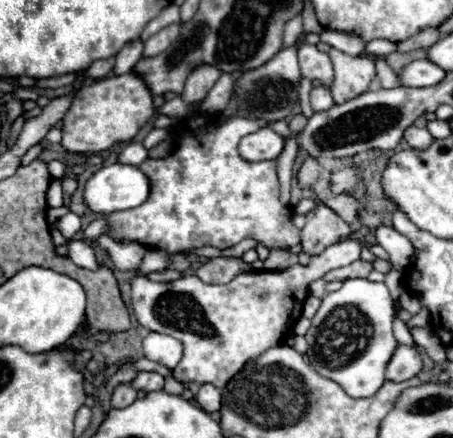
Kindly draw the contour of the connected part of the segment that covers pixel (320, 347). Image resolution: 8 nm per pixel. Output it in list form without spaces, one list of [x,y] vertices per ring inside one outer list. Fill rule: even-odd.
[[[346,280],[340,290],[322,300],[306,332],[310,366],[324,378],[338,382],[352,398],[368,398],[386,382],[386,366],[396,352],[392,322],[396,306],[382,282]]]

